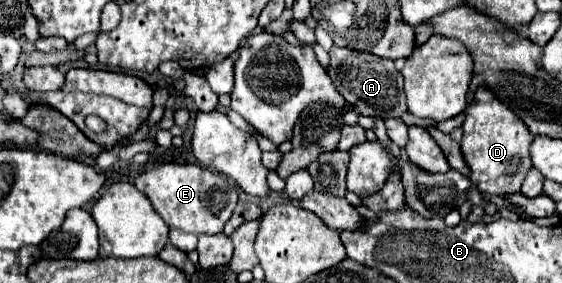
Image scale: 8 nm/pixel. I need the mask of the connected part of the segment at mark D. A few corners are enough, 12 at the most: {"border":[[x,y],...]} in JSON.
{"border":[[485,86],[461,150],[485,194],[519,192],[533,134]]}

